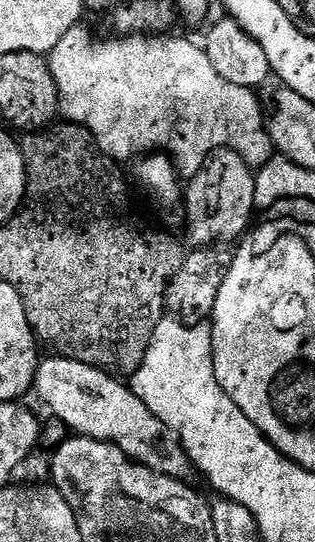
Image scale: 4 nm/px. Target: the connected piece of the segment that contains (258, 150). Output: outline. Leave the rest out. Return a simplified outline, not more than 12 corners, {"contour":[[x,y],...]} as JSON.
{"contour":[[188,38],[47,55],[59,113],[113,160],[274,156],[257,91]]}

